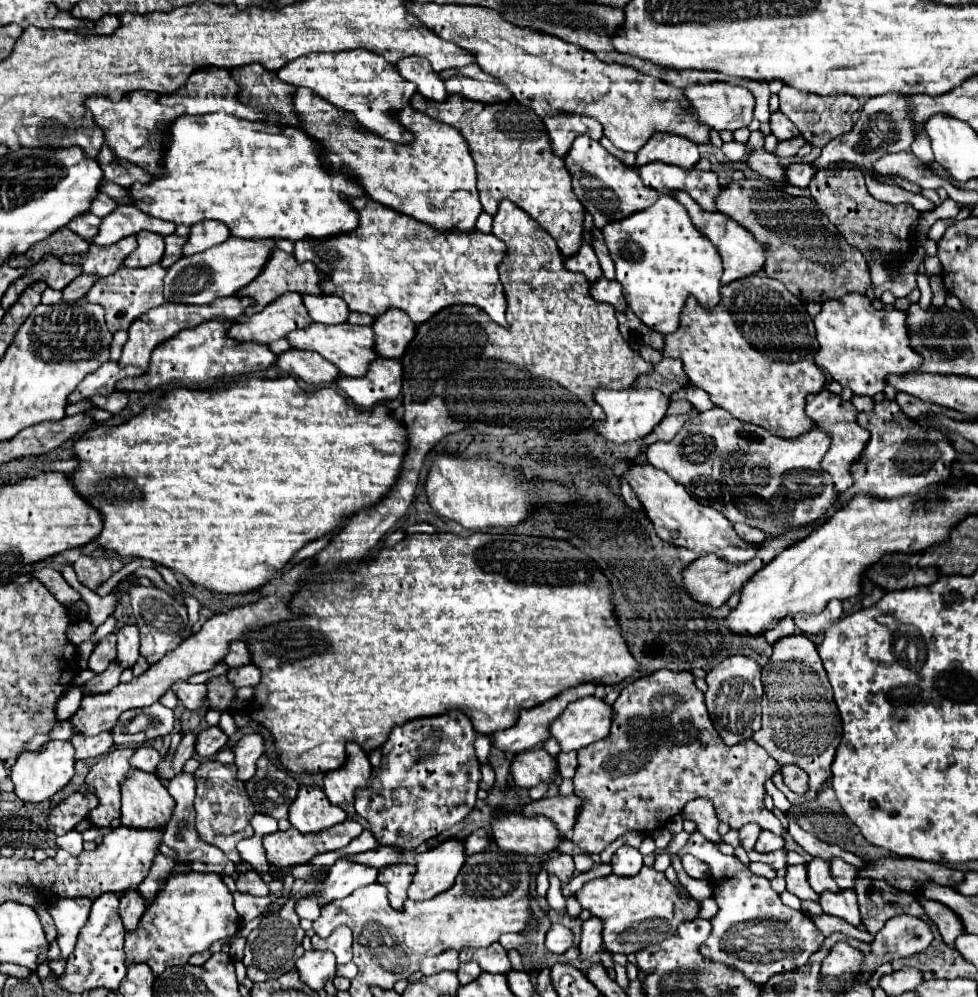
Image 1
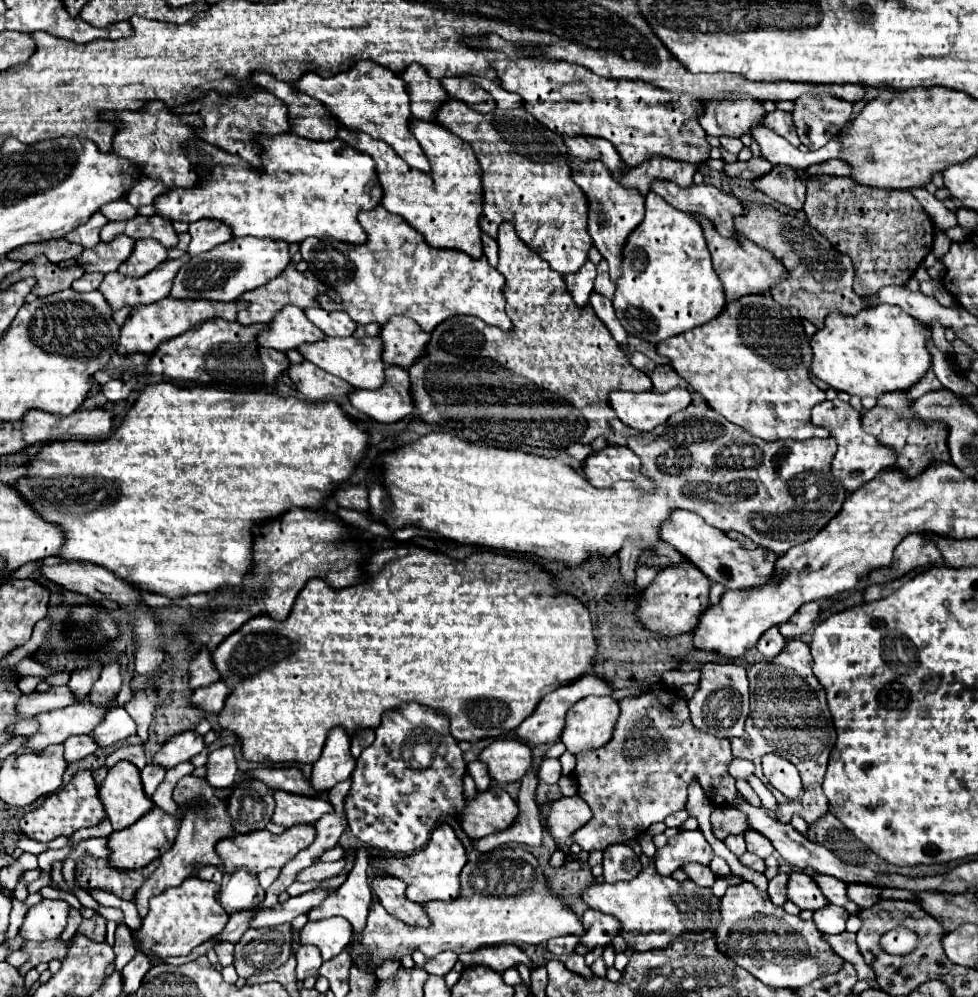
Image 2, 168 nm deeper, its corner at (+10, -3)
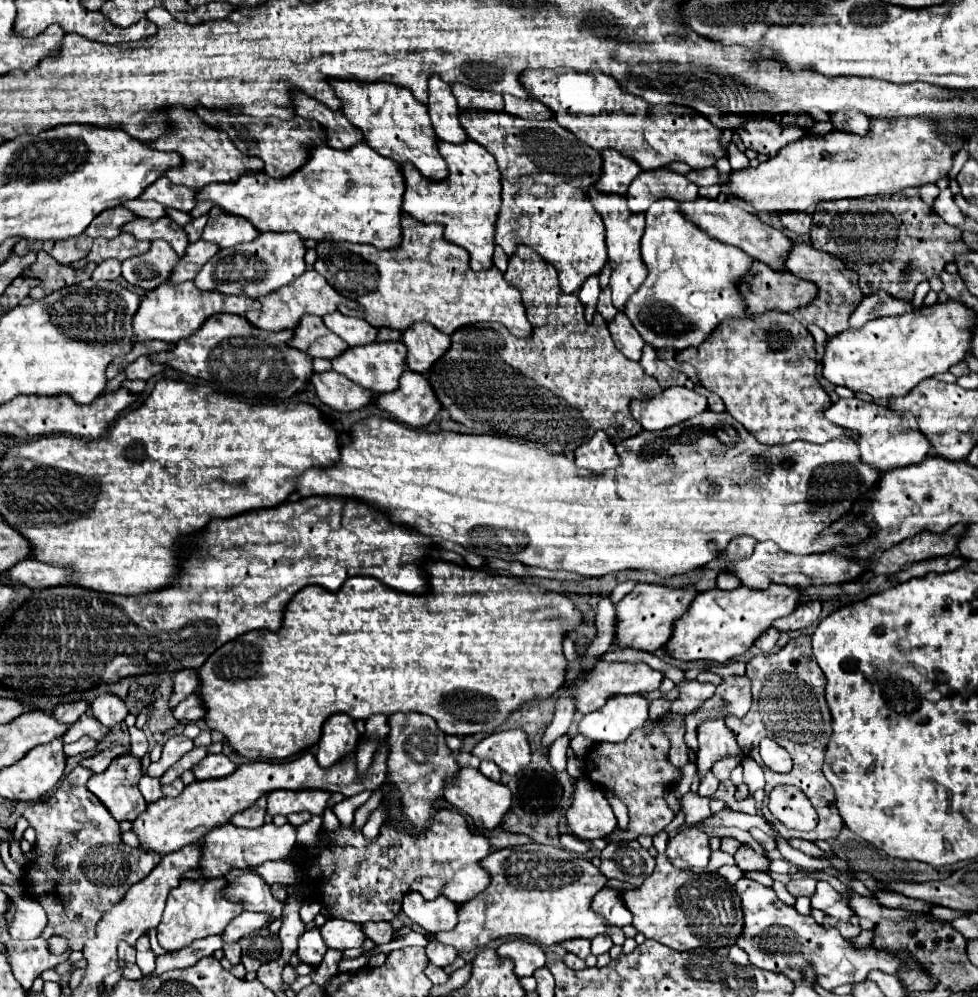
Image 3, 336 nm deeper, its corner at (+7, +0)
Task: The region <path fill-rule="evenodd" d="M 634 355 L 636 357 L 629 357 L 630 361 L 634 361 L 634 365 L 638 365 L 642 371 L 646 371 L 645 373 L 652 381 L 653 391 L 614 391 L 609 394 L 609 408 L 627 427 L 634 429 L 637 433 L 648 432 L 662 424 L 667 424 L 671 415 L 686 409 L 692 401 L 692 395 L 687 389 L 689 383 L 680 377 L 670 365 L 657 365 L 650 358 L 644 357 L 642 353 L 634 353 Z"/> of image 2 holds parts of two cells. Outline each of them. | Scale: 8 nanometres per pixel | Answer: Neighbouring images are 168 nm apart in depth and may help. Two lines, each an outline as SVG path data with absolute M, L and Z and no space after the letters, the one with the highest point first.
M634 353L636 357L630 356L630 361L634 361L634 365L638 365L642 371L649 375L653 384L653 391L665 393L675 388L687 388L689 383L685 381L676 370L670 365L657 365L650 358L644 357L642 353Z
M687 388L665 393L614 391L609 394L609 408L624 425L637 433L667 424L671 415L686 409L691 401L692 395Z

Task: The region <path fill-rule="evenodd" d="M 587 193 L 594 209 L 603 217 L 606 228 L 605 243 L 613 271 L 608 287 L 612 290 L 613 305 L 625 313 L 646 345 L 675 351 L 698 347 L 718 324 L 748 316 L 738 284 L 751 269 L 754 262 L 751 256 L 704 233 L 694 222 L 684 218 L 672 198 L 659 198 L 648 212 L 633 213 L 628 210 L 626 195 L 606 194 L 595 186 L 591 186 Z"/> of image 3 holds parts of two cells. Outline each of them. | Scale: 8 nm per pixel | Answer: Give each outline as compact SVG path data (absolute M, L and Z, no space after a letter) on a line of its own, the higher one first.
M591 186L587 193L594 209L604 220L608 261L613 271L608 287L612 290L613 305L618 311L623 311L631 293L635 293L647 277L647 268L640 253L640 241L646 226L646 213L633 213L632 210L628 210L626 195L606 194L595 186Z
M659 198L646 212L646 226L640 241L640 253L647 268L647 277L625 303L625 316L648 346L683 350L700 346L718 324L727 319L747 317L738 291L740 279L747 275L754 259L743 250L704 233L680 213L676 200Z

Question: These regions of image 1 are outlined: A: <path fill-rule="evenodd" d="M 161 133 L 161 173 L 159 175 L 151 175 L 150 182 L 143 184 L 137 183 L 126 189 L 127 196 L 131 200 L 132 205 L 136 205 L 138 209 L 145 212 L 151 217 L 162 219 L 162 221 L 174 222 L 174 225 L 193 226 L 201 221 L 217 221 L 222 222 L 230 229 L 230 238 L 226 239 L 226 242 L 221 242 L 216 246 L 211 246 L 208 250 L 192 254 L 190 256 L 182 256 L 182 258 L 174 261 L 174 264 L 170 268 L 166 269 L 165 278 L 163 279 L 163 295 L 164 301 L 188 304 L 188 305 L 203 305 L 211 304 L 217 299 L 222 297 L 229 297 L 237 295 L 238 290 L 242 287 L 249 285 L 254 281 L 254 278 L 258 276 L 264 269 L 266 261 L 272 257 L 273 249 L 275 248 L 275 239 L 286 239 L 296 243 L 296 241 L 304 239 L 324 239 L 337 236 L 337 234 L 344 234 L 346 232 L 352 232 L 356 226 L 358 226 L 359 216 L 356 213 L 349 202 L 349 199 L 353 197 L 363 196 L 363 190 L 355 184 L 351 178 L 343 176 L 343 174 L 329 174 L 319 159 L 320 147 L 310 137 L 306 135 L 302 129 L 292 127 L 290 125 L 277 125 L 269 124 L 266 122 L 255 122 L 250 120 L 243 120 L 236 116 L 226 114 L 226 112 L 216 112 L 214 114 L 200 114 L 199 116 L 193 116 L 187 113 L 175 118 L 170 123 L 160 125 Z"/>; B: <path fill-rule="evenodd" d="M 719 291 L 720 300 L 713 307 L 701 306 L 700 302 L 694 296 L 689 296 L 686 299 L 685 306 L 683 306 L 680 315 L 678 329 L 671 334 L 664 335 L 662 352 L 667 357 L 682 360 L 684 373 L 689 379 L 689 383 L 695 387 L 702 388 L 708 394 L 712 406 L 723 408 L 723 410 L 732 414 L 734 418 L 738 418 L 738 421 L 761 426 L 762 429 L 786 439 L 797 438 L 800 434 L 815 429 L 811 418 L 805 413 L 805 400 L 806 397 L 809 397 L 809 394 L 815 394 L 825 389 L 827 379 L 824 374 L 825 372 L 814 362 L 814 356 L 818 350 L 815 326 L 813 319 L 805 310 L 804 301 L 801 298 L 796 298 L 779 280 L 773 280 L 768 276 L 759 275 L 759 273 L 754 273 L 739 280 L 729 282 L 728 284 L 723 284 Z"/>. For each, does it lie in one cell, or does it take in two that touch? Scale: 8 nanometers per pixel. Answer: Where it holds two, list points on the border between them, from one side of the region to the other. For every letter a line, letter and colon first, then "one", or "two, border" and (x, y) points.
A: two, border (230, 235), (240, 238), (271, 238), (273, 240)
B: one

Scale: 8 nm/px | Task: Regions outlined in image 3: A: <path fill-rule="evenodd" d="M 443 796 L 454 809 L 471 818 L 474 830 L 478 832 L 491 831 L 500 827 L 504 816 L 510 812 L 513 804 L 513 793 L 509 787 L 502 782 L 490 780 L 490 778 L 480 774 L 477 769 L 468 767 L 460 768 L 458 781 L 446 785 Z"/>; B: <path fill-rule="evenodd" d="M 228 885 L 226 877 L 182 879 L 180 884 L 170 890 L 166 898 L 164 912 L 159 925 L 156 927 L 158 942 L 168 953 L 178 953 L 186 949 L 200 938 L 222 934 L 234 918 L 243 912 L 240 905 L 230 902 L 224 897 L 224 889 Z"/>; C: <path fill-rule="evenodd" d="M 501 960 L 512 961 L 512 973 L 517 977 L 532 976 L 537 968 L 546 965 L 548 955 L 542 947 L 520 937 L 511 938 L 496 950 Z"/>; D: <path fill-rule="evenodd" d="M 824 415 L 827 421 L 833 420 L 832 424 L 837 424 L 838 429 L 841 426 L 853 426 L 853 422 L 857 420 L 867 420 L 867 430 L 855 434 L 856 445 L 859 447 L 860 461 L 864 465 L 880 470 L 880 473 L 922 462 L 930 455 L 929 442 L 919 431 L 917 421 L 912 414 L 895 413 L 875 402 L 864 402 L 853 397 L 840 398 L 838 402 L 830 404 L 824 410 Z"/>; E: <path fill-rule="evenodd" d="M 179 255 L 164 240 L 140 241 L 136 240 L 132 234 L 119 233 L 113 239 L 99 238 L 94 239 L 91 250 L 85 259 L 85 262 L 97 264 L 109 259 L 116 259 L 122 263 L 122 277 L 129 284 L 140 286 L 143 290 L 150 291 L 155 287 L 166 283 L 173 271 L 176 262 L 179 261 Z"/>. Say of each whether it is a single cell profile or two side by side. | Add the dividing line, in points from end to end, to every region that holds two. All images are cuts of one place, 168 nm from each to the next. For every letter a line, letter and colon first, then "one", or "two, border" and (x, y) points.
A: one
B: one
C: one
D: one
E: two, border (150, 241), (149, 246), (142, 253), (138, 253), (121, 262)

